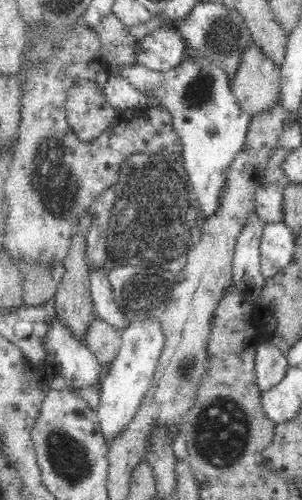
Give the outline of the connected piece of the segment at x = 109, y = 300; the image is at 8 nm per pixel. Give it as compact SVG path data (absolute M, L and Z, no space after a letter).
M91 268L89 270L90 293L95 312L100 319L122 331L130 324L130 320L127 320L126 314L123 314L114 300L108 275L109 271L104 268Z

